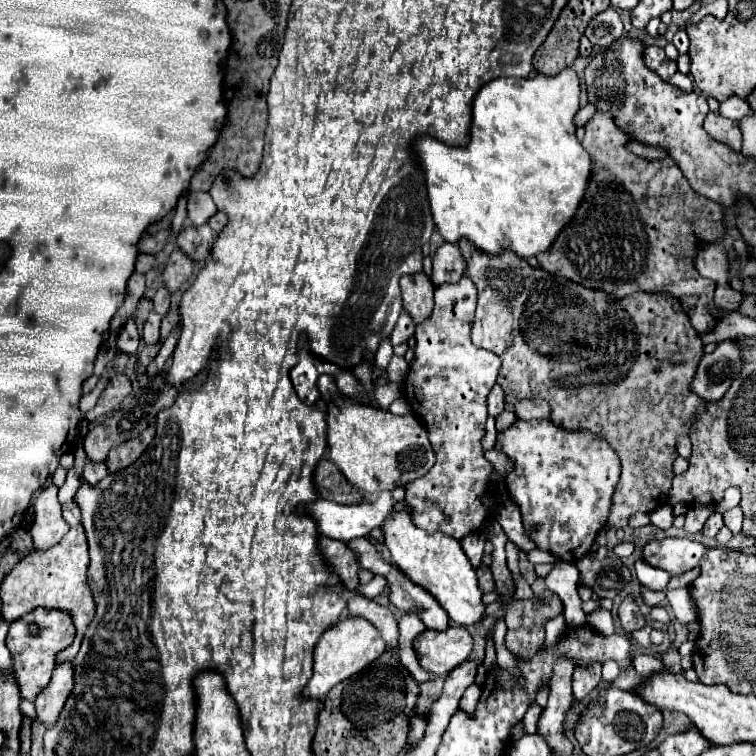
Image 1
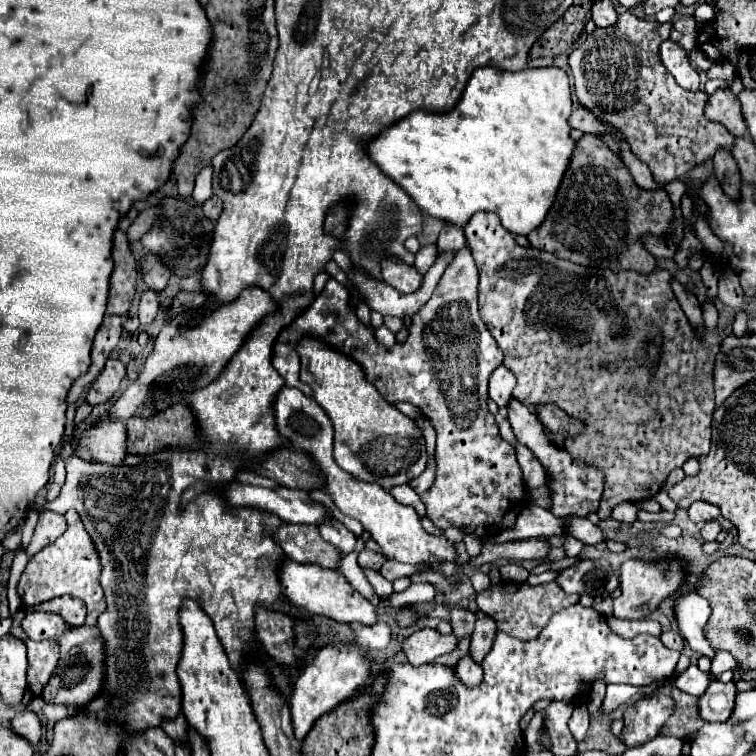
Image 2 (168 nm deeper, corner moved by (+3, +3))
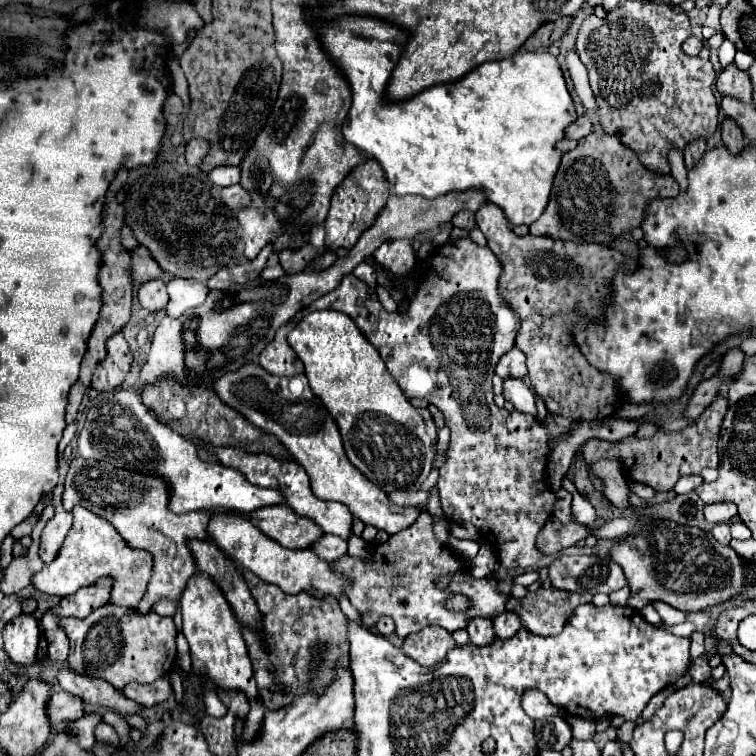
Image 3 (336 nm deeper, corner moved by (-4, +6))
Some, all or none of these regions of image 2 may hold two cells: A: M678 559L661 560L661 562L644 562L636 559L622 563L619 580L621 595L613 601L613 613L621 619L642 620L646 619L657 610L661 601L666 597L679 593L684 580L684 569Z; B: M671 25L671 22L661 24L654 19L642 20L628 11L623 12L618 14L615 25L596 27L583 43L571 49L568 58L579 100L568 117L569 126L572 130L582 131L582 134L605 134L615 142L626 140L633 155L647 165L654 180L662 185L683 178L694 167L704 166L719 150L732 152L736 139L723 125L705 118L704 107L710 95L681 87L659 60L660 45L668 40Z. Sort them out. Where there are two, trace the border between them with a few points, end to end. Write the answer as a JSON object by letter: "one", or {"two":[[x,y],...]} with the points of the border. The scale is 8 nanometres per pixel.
{"A":"one","B":{"two":[[578,105],[588,108],[602,120],[614,126],[623,135],[624,139]]}}

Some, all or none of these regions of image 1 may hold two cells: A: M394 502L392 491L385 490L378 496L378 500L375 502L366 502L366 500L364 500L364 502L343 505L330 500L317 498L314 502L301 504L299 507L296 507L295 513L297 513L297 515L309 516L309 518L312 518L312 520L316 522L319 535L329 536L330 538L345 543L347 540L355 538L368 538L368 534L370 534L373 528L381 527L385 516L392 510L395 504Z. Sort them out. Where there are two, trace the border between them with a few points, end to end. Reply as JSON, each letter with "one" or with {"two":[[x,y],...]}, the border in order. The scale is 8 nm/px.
{"A":"one"}

